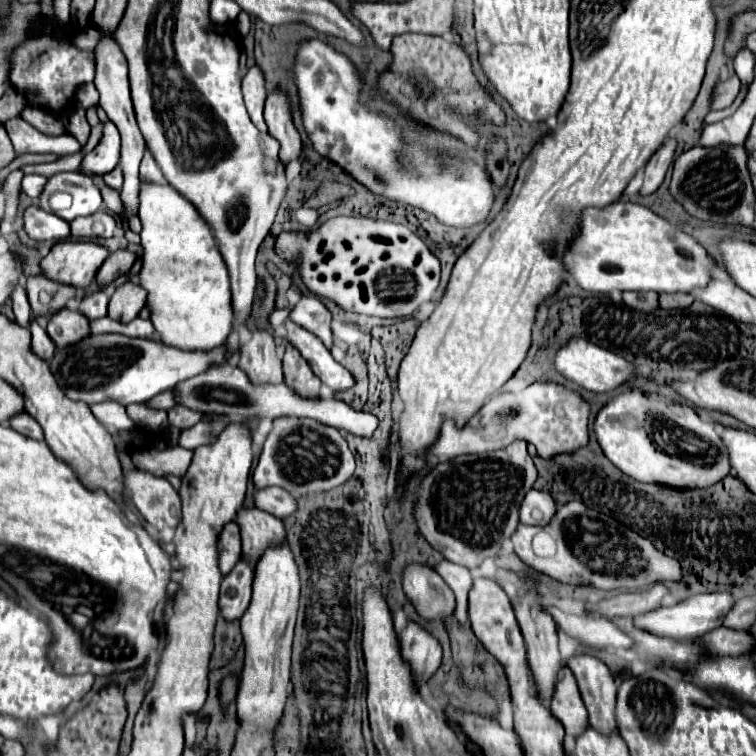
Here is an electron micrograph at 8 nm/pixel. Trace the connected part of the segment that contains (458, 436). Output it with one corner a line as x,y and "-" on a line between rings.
531,384
527,390
517,394
501,394
493,396
489,402
481,406
481,410
465,424
457,426
455,420
445,420
441,424
437,440
431,444
427,452
435,456
461,456
475,452
491,452
495,448
503,448
511,444
511,440
525,440
535,444
541,458
551,458
559,452
569,452
573,448
581,448
589,440
587,432
589,404
577,394
559,384

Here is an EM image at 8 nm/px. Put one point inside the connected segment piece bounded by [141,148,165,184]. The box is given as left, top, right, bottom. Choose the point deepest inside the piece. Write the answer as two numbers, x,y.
149,170

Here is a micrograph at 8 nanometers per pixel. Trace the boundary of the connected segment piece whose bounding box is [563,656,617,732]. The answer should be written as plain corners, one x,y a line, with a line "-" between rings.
573,656
563,664
571,668
579,684
591,724
595,724
595,728
603,728
603,732
607,732
607,728
617,730
613,716
617,686
611,670
593,656

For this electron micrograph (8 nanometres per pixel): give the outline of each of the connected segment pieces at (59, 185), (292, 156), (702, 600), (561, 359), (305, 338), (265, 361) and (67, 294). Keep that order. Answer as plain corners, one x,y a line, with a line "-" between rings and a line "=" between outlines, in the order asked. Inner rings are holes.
61,172
49,178
47,188
39,198
39,206
71,222
77,216
95,214
103,206
103,200
99,188
93,184
89,176
79,172
-
49,202
51,202
51,211
=
273,92
271,96
267,96
265,122
267,122
269,134
281,144
281,150
279,150
281,164
287,166
291,160
299,160
301,158
301,138
293,126
287,96
283,96
281,92
=
713,592
713,594
697,594
691,596
675,606
669,608
657,608
651,612
645,612
643,616
635,616
635,624
639,628
647,628
649,632
655,632
657,636
671,636
675,640
687,640
687,638
699,638
719,626
723,626
725,616
733,608
735,600
727,592
=
571,336
557,352
553,358
553,366
555,370
565,376
569,382
585,388
585,390
593,390
593,392
607,392
617,388
621,382
625,382
629,376
635,374
633,366
629,362
625,362
621,356
589,342
577,336
=
289,322
285,338
287,342
295,344
295,348
299,348
301,356
311,364
313,374
333,392
345,392
355,386
355,378
339,362
335,362
331,352
311,332
=
257,326
253,330
253,336
247,344
241,346
241,358
239,358
239,368
245,368
247,376
255,380
255,384
279,384
283,380
283,370
281,370
281,358
275,352
275,340
273,336
=
39,272
37,276
27,276
25,288
27,288
29,304
35,312
35,316
61,310
63,306
67,306
67,302
71,298
75,298
79,294
77,288
55,282
51,278
47,278
43,272

